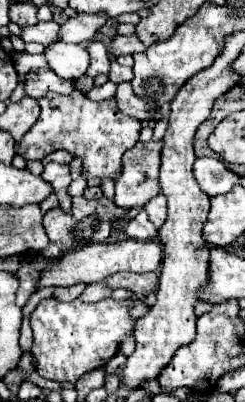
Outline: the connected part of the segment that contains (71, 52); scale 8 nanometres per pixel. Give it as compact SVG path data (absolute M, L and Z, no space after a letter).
M54 42L44 50L50 70L54 70L60 78L78 80L86 74L90 66L90 54L84 44L70 44L70 42Z

